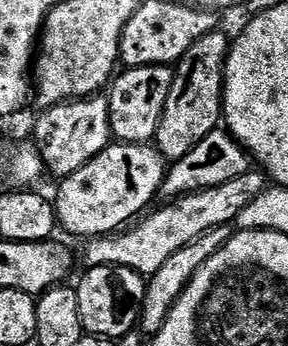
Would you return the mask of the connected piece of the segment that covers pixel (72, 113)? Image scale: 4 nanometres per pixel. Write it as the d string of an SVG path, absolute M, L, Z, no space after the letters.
M91 95L85 99L75 99L60 105L51 105L34 125L34 137L42 163L58 179L80 171L96 155L111 144L110 102L105 96Z

